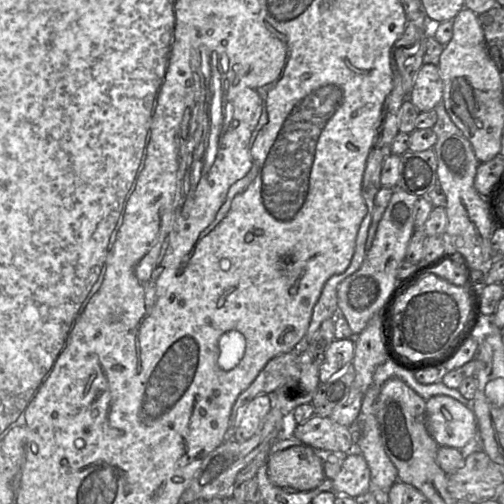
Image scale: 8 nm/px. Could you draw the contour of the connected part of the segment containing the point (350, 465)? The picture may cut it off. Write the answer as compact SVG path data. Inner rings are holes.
M357 450L347 454L342 467L333 479L333 490L337 495L352 498L370 490L370 470L365 458Z

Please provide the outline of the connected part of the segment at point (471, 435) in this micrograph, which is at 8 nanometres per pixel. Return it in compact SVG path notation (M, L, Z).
M436 395L426 401L426 427L439 446L462 451L480 448L474 412L450 396Z

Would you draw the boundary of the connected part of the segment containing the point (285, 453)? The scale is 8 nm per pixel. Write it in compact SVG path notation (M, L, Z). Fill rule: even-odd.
M298 444L285 450L271 453L267 460L267 476L270 482L288 492L302 492L317 488L324 480L322 460L315 455L314 448Z

